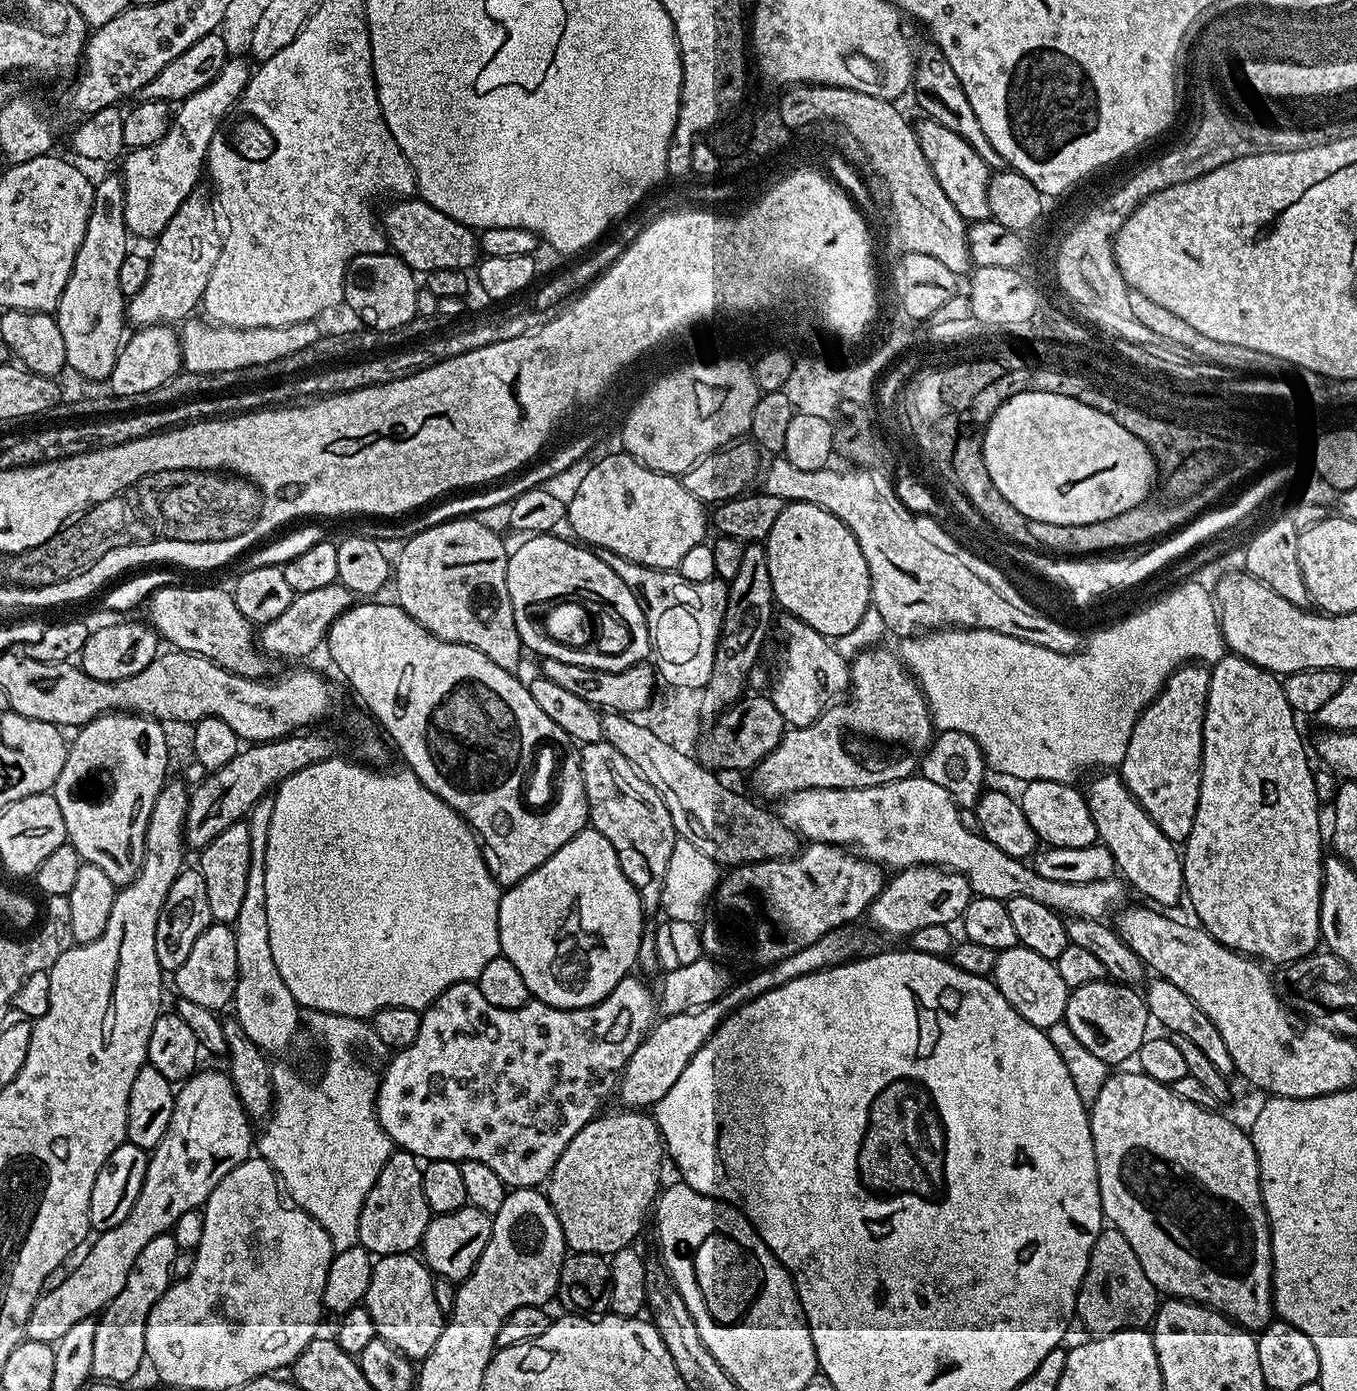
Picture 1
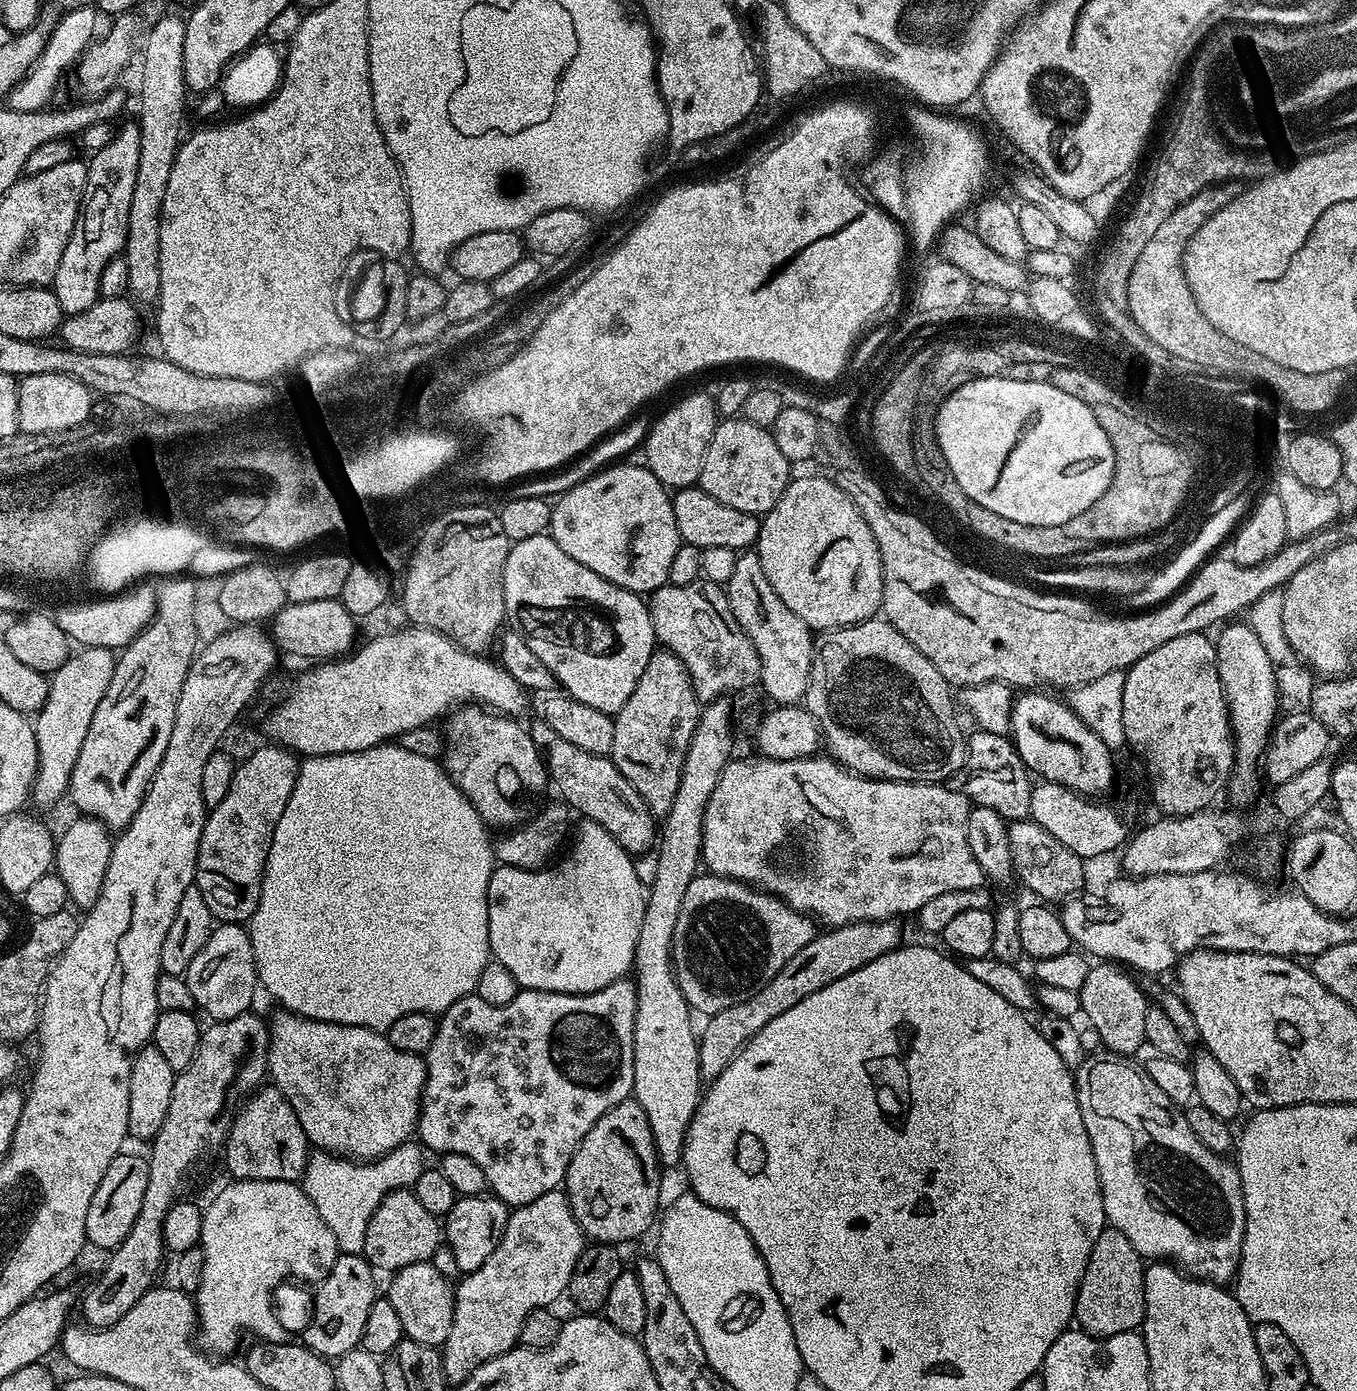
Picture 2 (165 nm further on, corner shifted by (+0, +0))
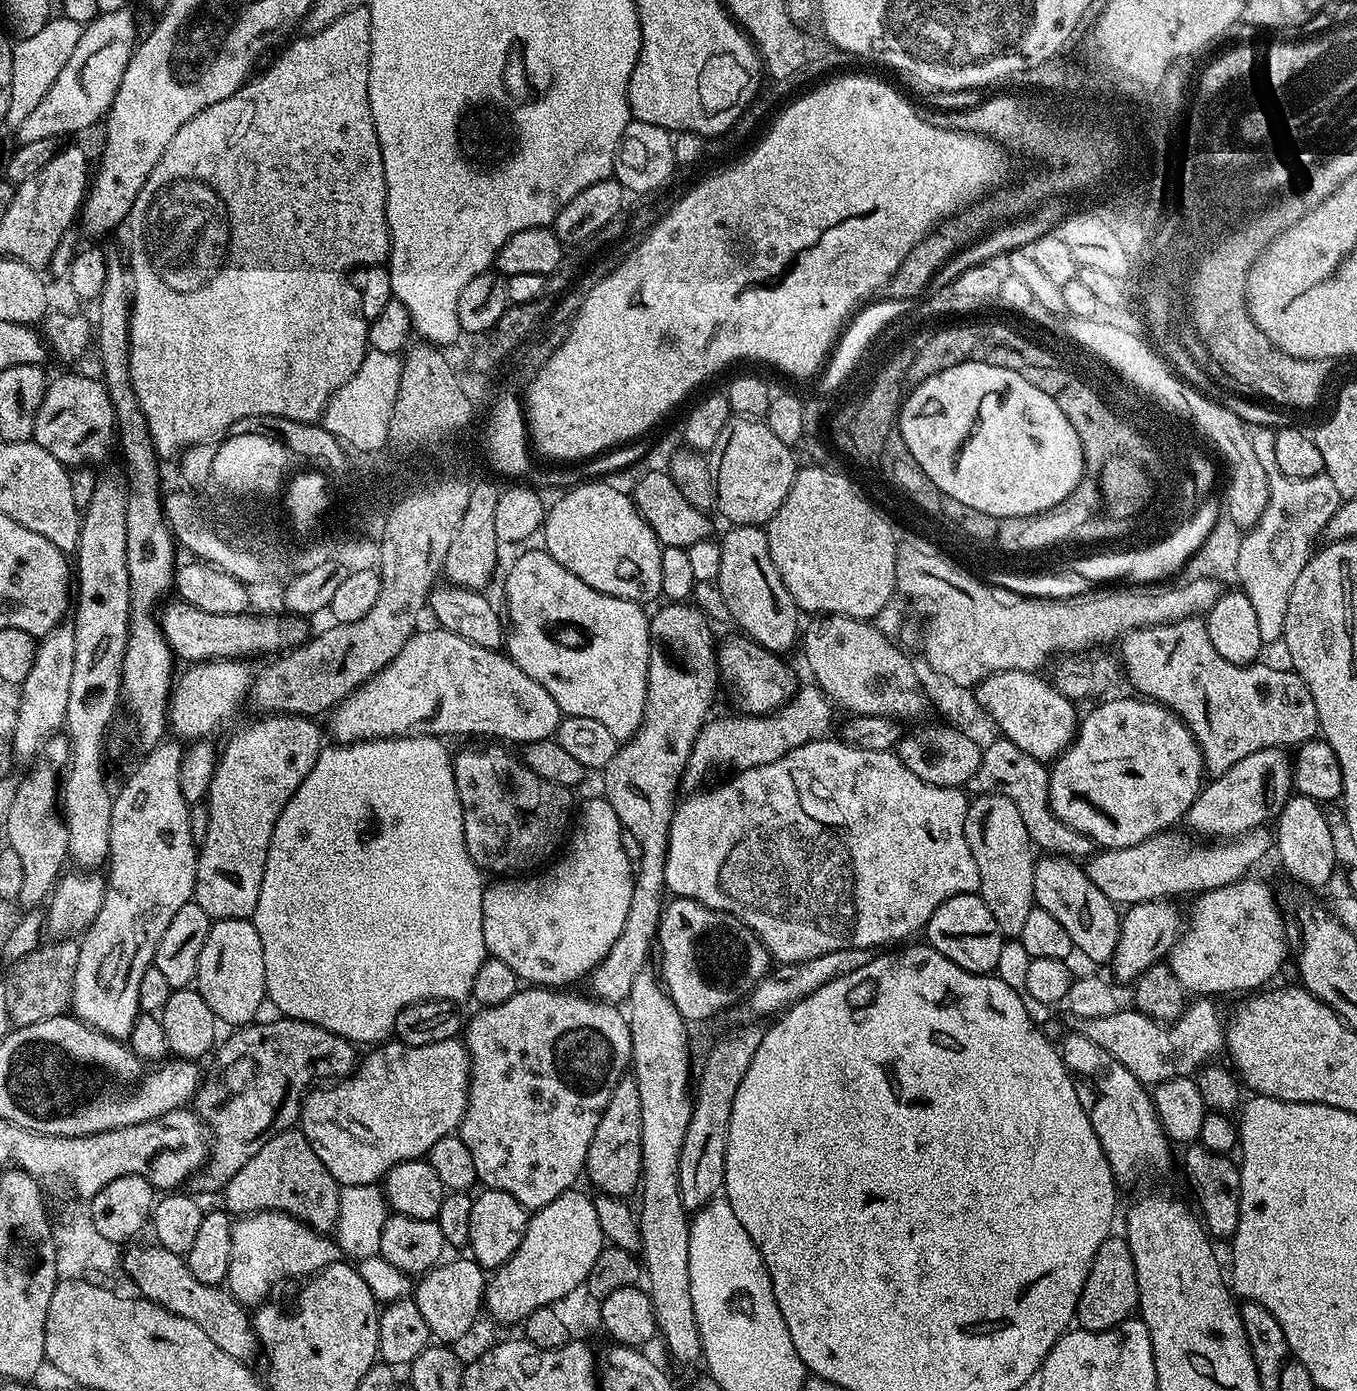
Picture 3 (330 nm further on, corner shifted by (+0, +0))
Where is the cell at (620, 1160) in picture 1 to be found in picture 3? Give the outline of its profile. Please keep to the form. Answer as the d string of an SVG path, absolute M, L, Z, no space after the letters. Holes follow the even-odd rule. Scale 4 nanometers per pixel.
M625 1078L610 1094L610 1102L598 1122L598 1130L594 1130L594 1138L590 1142L586 1176L592 1179L597 1193L605 1196L628 1198L639 1189L642 1175L642 1098L638 1098L638 1086L635 1079Z

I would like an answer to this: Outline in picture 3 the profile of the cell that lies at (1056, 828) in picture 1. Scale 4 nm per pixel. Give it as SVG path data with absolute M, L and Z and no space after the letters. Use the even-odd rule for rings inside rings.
M1147 698L1132 699L1136 700L1105 699L1103 702L1100 702L1105 702L1105 704L1097 703L1095 705L1097 708L1085 720L1083 717L1079 721L1075 740L1069 744L1062 755L1056 757L1048 773L1048 801L1056 817L1062 822L1066 822L1066 826L1070 826L1074 830L1089 836L1092 839L1093 845L1099 846L1101 849L1134 846L1138 842L1149 840L1152 836L1157 836L1160 832L1169 831L1173 826L1176 826L1179 820L1181 823L1187 817L1190 806L1198 798L1201 787L1206 780L1206 769L1204 759L1200 753L1200 743L1192 737L1192 732L1184 724L1183 718L1164 707L1164 705L1157 704L1154 700Z

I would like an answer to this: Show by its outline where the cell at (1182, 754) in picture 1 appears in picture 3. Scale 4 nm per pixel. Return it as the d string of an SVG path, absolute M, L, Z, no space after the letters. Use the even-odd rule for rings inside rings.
M1203 619L1176 620L1173 624L1135 628L1123 636L1118 647L1123 669L1126 676L1128 672L1128 680L1136 691L1133 693L1164 705L1183 718L1192 737L1200 743L1200 753L1209 777L1226 774L1226 770L1230 770L1234 762L1242 762L1246 754L1254 754L1263 748L1284 748L1288 744L1299 746L1317 735L1320 726L1318 710L1314 710L1314 698L1310 698L1310 690L1298 673L1287 667L1271 668L1261 662L1226 662L1226 658L1214 650L1214 642L1210 642L1208 626Z

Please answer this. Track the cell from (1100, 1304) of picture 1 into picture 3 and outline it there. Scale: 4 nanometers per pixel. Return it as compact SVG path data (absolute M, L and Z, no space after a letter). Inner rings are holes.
M1109 1235L1102 1246L1098 1246L1098 1254L1094 1254L1090 1274L1078 1298L1075 1323L1086 1332L1105 1332L1111 1328L1119 1328L1140 1306L1138 1278L1130 1246L1123 1235L1116 1235Z

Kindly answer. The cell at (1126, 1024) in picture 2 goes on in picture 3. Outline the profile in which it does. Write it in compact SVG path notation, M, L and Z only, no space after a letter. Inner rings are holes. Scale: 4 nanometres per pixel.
M1171 899L1147 900L1133 904L1123 913L1118 946L1110 961L1110 969L1122 983L1131 985L1150 966L1161 963L1180 939L1182 916Z

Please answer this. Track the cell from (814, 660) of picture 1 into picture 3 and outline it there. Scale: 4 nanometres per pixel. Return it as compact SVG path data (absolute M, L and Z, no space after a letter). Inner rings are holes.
M738 524L727 529L724 540L719 541L722 550L722 570L718 570L715 587L720 587L720 596L724 599L724 608L732 615L732 620L737 624L739 631L748 639L756 641L768 652L788 654L792 643L797 643L798 633L802 624L796 621L798 609L794 598L790 598L790 590L782 582L782 574L778 574L778 566L774 566L774 558L770 558L768 533L763 527L754 524Z

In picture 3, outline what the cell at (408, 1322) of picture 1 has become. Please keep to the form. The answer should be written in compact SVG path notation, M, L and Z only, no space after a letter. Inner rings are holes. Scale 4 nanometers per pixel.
M465 1258L465 1260L452 1260L441 1262L436 1267L431 1268L429 1272L423 1273L419 1277L418 1283L414 1288L414 1301L417 1304L418 1310L422 1312L423 1318L426 1320L431 1335L435 1337L439 1343L445 1346L451 1346L456 1339L461 1338L462 1334L470 1330L478 1320L484 1308L484 1289L486 1287L486 1272L481 1268L475 1260Z

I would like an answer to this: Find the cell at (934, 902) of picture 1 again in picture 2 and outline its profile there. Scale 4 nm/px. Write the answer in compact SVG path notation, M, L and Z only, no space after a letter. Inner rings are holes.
M895 919L871 920L847 924L841 928L828 928L824 933L813 935L811 942L802 946L762 990L750 994L746 1002L738 1002L734 1006L726 1006L718 1014L707 1017L708 1024L698 1036L700 1045L700 1079L711 1082L726 1070L733 1058L744 1049L750 1038L766 1026L766 1022L774 1022L778 1014L786 1014L790 1006L798 1006L802 998L814 994L814 990L822 990L822 986L830 986L830 982L838 982L846 974L866 966L866 962L874 962L874 958L882 958L882 954L894 952L901 947L900 928Z

